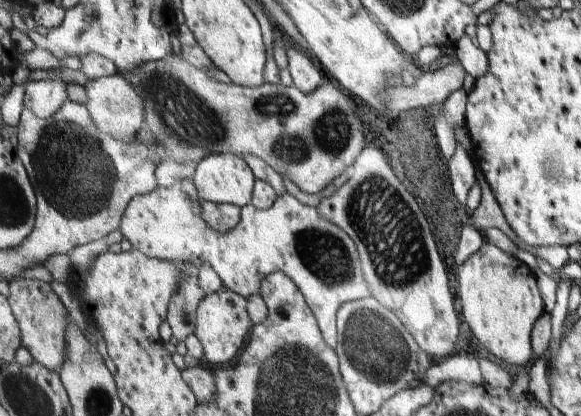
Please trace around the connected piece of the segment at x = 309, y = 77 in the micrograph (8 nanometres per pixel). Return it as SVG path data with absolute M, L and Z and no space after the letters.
M293 45L287 49L289 64L287 69L292 77L292 83L304 93L312 93L326 80L324 72L310 59L306 51Z

